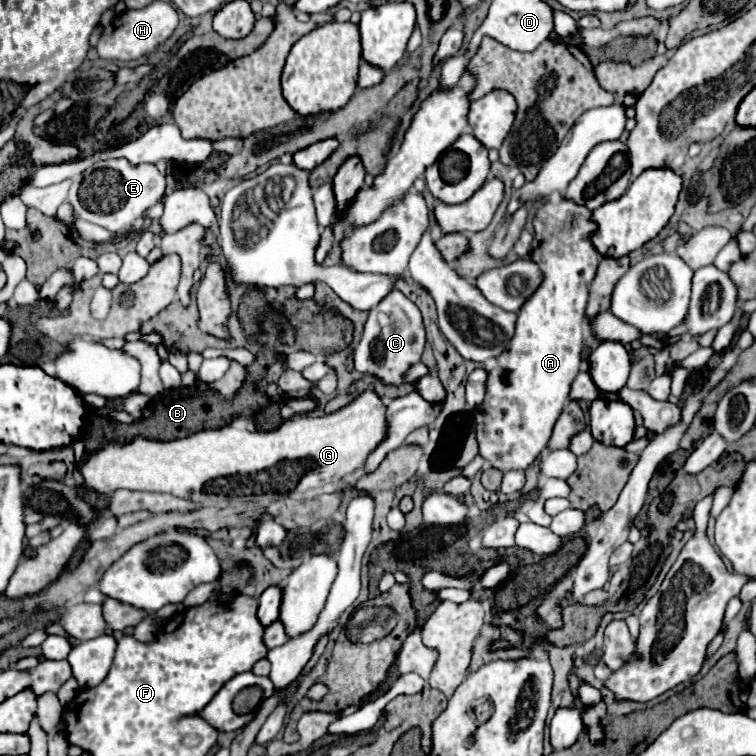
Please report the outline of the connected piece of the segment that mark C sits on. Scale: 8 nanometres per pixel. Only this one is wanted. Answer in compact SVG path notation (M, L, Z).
M392 289L376 307L372 307L362 341L354 351L354 369L364 375L374 375L384 383L404 383L404 373L410 365L420 361L426 343L420 309L398 289Z

